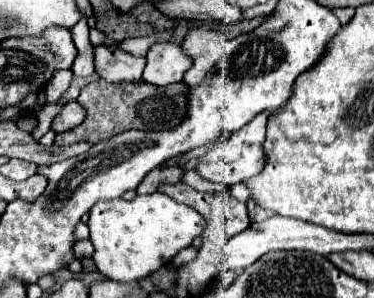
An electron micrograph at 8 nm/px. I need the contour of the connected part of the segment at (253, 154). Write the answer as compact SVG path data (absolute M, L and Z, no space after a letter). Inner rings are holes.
M263 111L259 113L253 121L249 121L243 129L239 129L227 143L221 143L217 147L213 147L207 155L203 155L199 159L199 165L197 165L197 171L209 179L209 181L215 181L215 183L223 183L223 185L235 185L235 183L241 183L241 181L247 181L251 177L255 177L257 173L261 173L261 169L265 167L267 163L267 155L265 155L265 147L263 147L263 141L265 141L265 129L267 129L267 119L269 115L273 115L275 111Z

